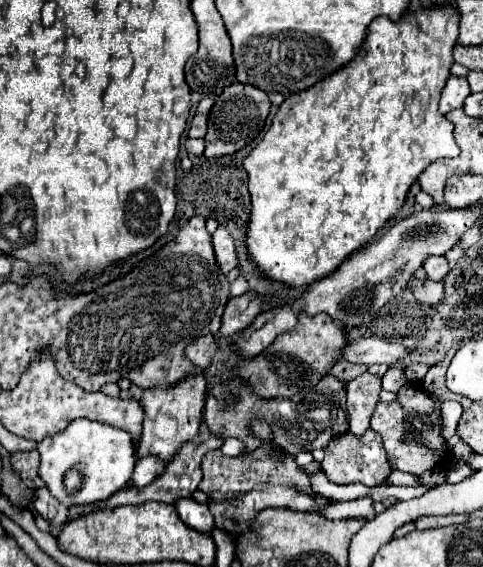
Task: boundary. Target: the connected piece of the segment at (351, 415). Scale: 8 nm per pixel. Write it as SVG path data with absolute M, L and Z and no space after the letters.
M364 372L346 384L346 394L348 394L346 410L352 434L362 436L370 428L370 418L374 406L380 400L380 390L382 390L382 380L370 372Z

